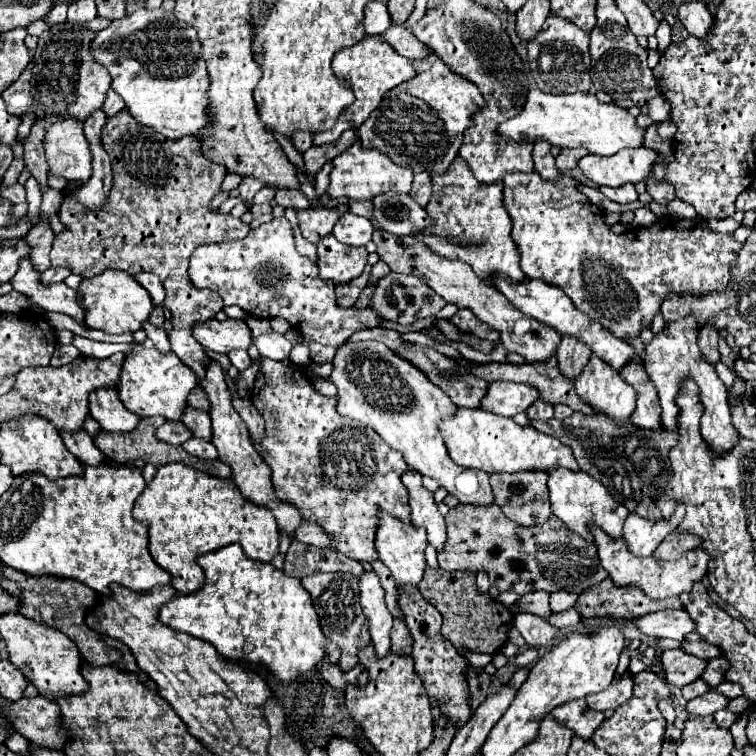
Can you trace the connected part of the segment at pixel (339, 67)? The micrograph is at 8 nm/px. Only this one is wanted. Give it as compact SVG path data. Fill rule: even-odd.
M368 36L368 38L360 40L356 46L350 46L350 48L344 48L340 52L336 52L336 56L332 58L332 72L334 72L336 78L344 80L352 88L356 100L354 100L354 104L344 108L344 112L340 114L340 120L336 122L336 126L332 130L316 132L314 144L334 142L348 128L358 130L362 126L362 122L370 116L370 112L380 104L382 96L390 88L394 88L400 82L410 80L416 74L414 68L412 68L412 62L408 58L402 58L398 52L394 52L394 48L390 44L384 44L378 36Z

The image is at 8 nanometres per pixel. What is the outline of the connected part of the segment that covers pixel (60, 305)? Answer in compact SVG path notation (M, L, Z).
M30 256L20 260L20 268L12 276L10 284L14 290L22 292L30 304L40 306L46 312L68 314L70 318L74 318L78 324L84 326L84 310L78 302L78 292L74 288L68 288L64 282L44 284Z

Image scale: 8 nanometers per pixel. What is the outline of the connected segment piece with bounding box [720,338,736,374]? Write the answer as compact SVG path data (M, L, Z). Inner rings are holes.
M724 338L720 340L720 356L722 356L722 358L720 358L720 362L724 362L724 364L726 364L726 366L728 366L728 368L730 368L734 374L736 374L736 370L734 370L736 352L734 352L734 350L732 350L732 348L726 344L726 340L724 340Z

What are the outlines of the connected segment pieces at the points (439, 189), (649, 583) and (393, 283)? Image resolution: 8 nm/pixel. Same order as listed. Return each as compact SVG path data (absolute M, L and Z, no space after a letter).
M456 156L446 172L432 172L432 198L424 208L432 218L432 226L412 232L412 238L424 242L432 252L448 260L464 260L472 266L474 274L488 286L496 288L496 274L502 274L510 282L522 282L526 276L520 272L520 254L510 238L510 216L502 204L502 182L482 184L478 182L466 160Z
M592 526L590 528L594 540L596 540L596 546L598 546L598 556L600 556L600 562L604 566L604 570L610 574L614 586L638 586L646 596L650 596L652 600L664 600L664 598L676 598L680 596L682 592L690 592L692 586L702 580L706 574L708 574L708 562L710 562L710 556L700 548L694 548L694 550L688 550L686 554L682 554L680 560L676 562L658 562L654 556L648 556L648 558L638 558L638 556L632 556L628 550L626 550L626 544L622 538L618 540L612 540L604 530Z
M390 272L388 276L384 276L384 278L380 278L372 284L372 294L370 294L370 304L368 306L372 310L380 312L380 316L390 320L390 322L414 324L418 320L434 318L446 306L446 302L444 302L442 296L436 296L436 292L432 292L432 288L428 288L420 278Z

